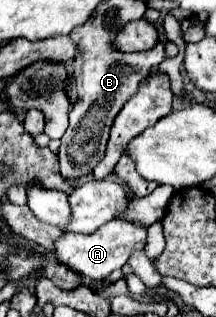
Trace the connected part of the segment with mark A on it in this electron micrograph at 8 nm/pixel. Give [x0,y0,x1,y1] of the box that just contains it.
[55,218,147,282]

